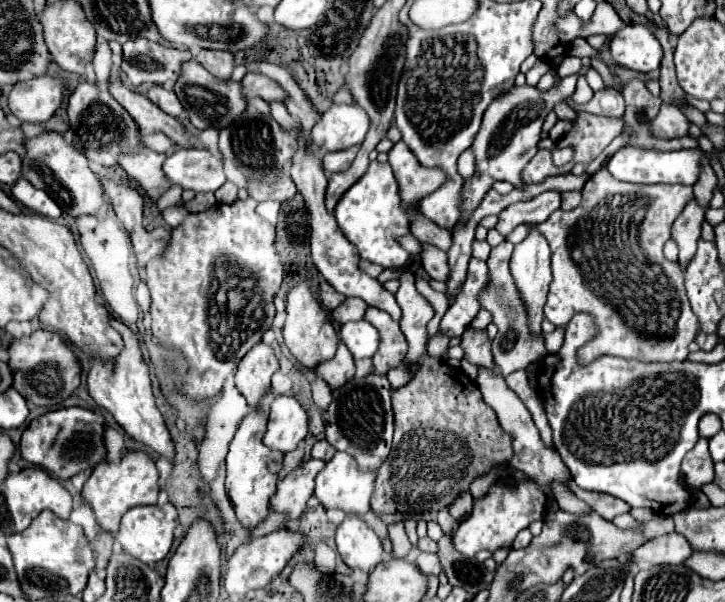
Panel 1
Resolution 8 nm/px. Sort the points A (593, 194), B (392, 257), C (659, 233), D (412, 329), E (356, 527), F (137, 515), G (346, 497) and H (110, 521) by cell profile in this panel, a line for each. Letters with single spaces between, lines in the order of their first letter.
A C
B
D
E
F
G
H

